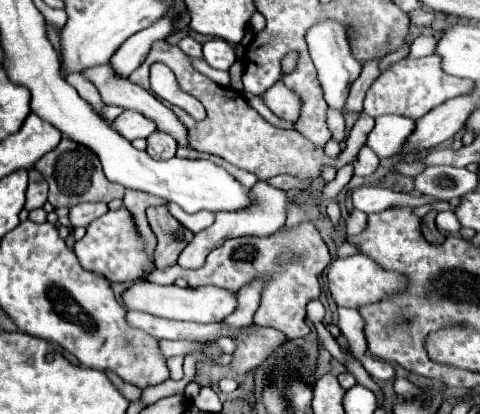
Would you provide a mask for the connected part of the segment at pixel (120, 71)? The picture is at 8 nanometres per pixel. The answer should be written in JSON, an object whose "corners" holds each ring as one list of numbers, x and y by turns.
{"corners":[[163,17,159,21,155,21,151,27,131,35,111,57,109,65,113,67,115,75,127,79,131,75,131,71,135,71,143,61,145,55,149,53,149,47,153,41,157,39,165,39,167,35,171,35,175,29,173,17]]}

